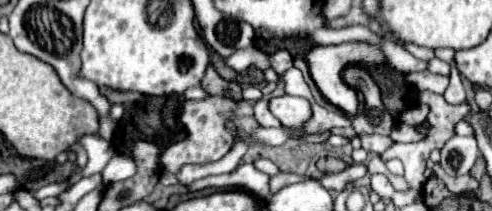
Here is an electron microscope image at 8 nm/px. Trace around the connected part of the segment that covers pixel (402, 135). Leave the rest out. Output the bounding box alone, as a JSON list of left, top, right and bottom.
[390,124,426,142]

